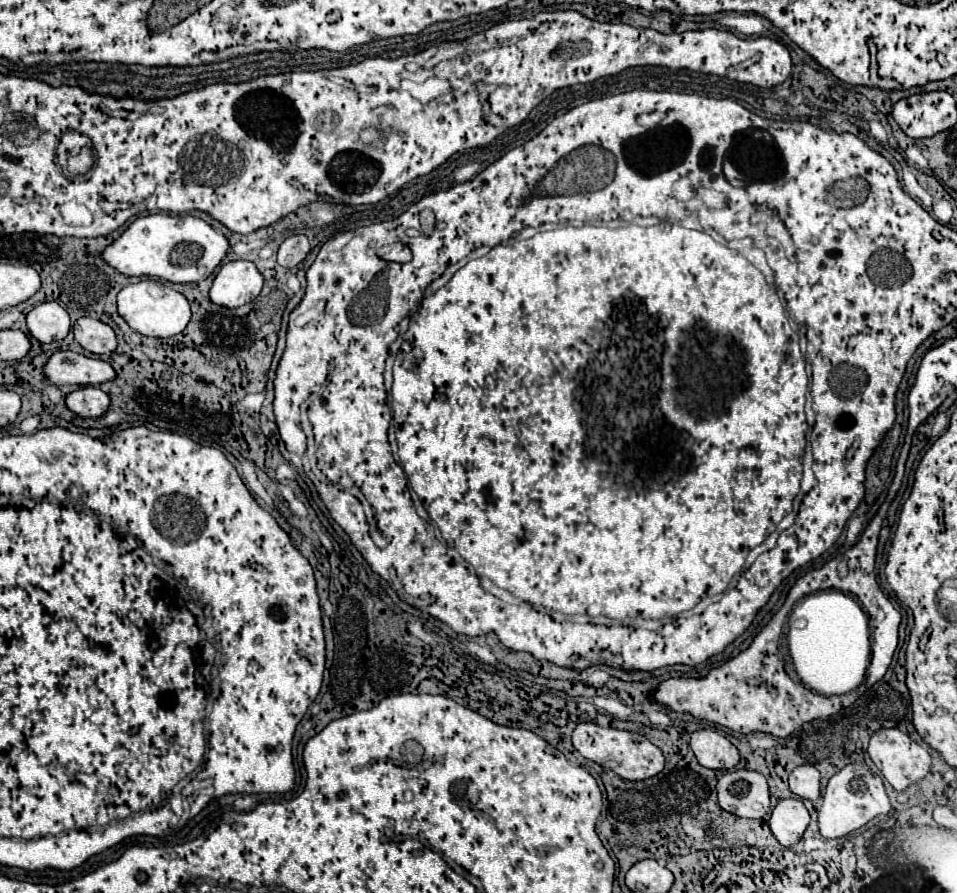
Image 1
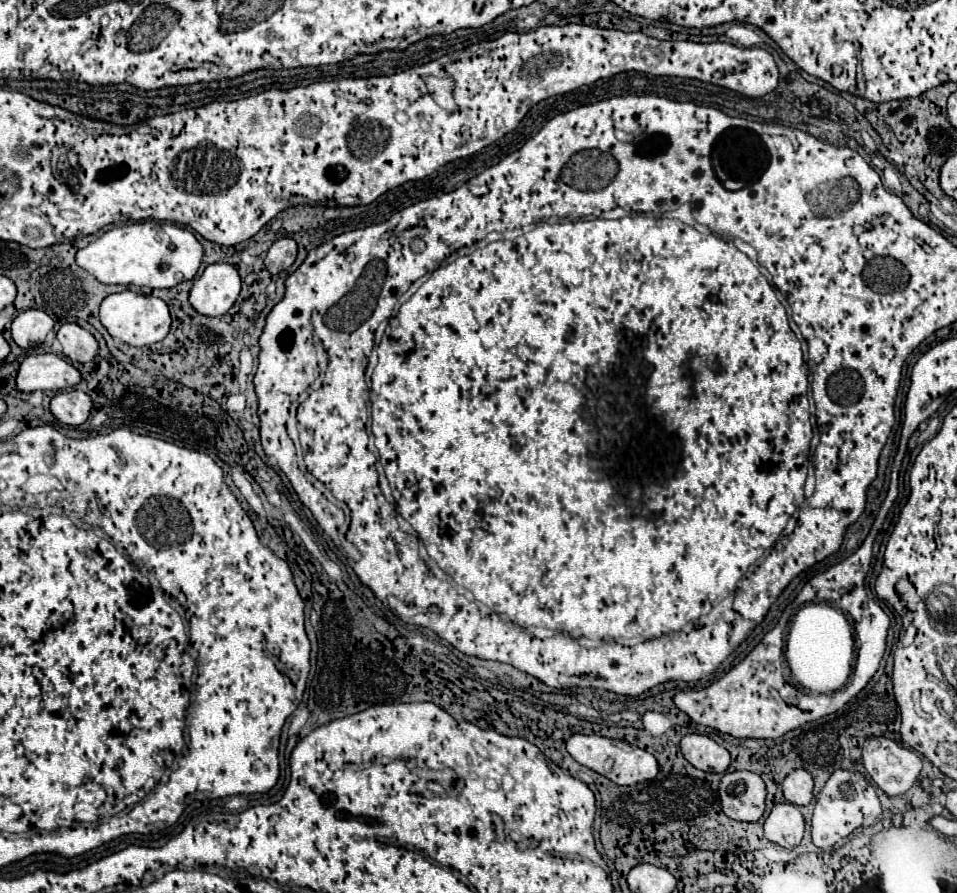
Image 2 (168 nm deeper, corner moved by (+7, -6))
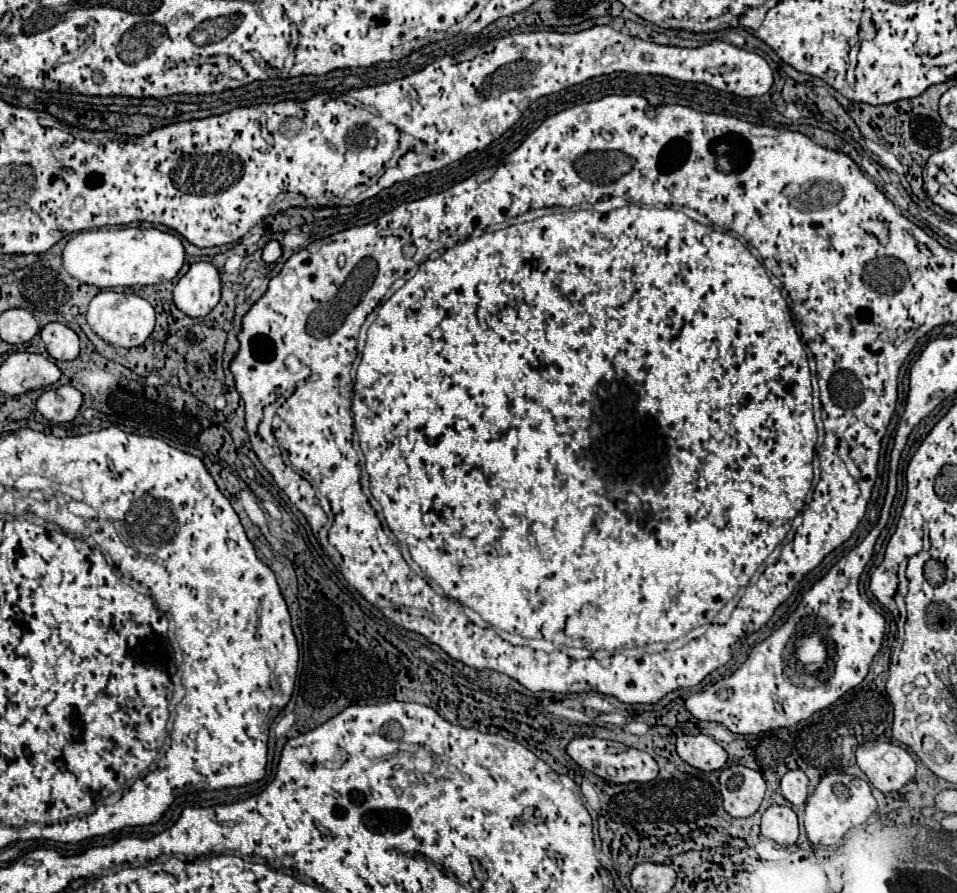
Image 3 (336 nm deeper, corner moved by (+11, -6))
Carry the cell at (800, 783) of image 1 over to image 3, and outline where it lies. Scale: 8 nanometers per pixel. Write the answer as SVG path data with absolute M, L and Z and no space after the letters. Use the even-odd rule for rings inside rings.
M801 769L785 773L781 779L781 793L791 805L803 805L807 799L807 775Z

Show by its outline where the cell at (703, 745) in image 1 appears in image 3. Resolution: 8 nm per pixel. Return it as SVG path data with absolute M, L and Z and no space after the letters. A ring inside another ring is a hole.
M681 735L677 739L677 755L701 771L717 771L725 765L725 749L707 735Z

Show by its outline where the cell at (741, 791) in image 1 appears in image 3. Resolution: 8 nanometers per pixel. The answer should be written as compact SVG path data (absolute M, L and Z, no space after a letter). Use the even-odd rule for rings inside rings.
M731 765L721 771L719 783L723 807L729 815L749 817L759 809L761 799L765 795L761 773L743 765Z

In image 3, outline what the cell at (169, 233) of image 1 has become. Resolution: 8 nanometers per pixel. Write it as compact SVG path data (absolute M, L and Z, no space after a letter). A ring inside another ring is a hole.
M114 225L95 231L81 231L71 237L63 249L65 271L81 283L95 285L99 289L131 287L131 285L155 285L173 279L185 261L185 251L179 237L138 226Z

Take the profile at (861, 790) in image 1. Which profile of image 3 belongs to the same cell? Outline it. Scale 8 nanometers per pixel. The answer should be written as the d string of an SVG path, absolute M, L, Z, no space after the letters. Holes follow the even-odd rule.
M845 773L825 775L817 785L815 793L807 799L805 817L803 817L807 837L813 845L835 845L843 839L843 835L851 827L865 823L869 815L875 811L875 807L877 807L877 801L871 795L871 787L867 781Z

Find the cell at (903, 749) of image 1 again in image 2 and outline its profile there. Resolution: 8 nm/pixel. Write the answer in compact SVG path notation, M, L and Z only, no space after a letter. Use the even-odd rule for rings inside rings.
M869 737L863 745L863 765L871 779L887 795L897 797L913 787L923 761L921 757L887 737Z

